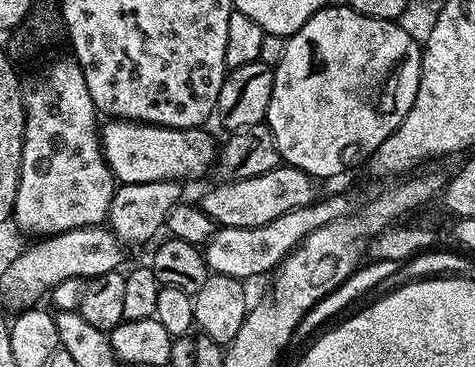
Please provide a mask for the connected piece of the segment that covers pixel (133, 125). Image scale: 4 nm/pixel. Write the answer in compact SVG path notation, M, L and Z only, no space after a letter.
M135 120L108 121L109 125L99 132L101 150L114 177L121 184L138 184L139 182L159 182L175 180L186 182L201 176L214 167L218 145L213 145L213 136L200 128L164 128L158 124L138 124Z

